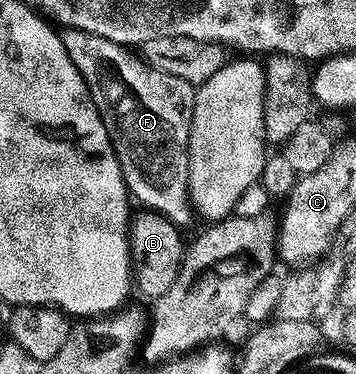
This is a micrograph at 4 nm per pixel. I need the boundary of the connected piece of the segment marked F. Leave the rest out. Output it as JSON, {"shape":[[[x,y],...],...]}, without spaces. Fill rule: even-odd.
{"shape":[[[64,28],[62,46],[82,74],[90,98],[112,139],[112,149],[124,172],[131,199],[147,211],[165,216],[177,226],[193,219],[188,199],[188,139],[196,88],[174,74],[151,68],[131,47],[110,42],[86,30]]]}

